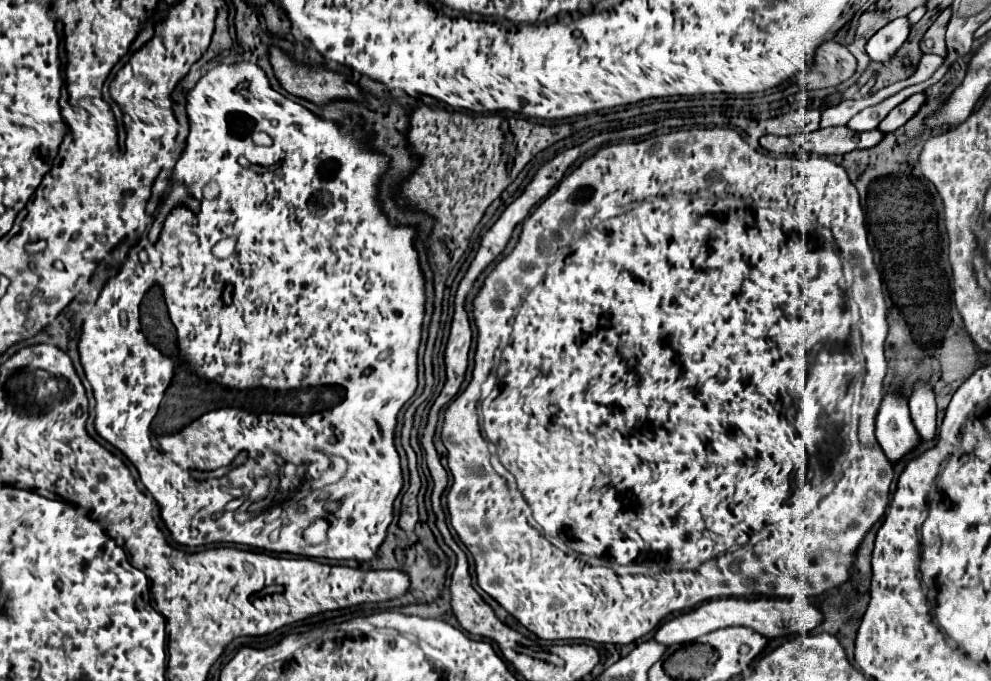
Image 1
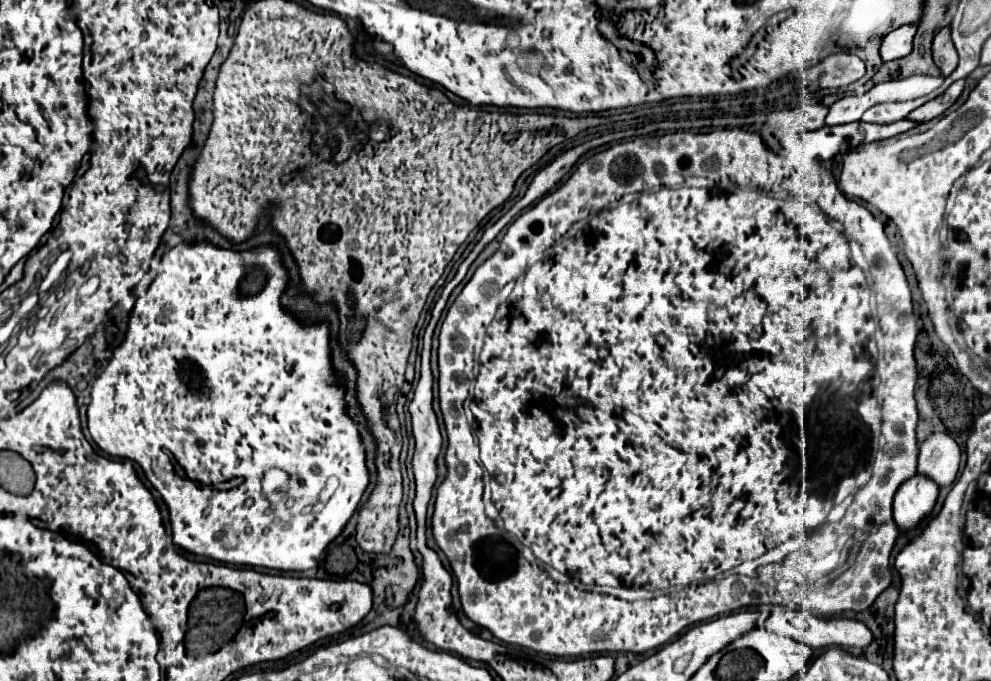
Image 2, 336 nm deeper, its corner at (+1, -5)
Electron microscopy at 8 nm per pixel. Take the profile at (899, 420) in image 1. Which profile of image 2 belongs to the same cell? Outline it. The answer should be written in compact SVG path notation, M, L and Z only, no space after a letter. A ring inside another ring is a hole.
M915 474L895 494L893 516L901 532L913 530L923 518L927 518L937 502L939 488L925 476Z

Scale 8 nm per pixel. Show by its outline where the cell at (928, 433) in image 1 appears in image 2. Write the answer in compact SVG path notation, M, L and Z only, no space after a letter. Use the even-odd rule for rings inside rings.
M935 432L919 444L917 472L931 478L939 488L951 486L959 472L961 450L949 434Z

